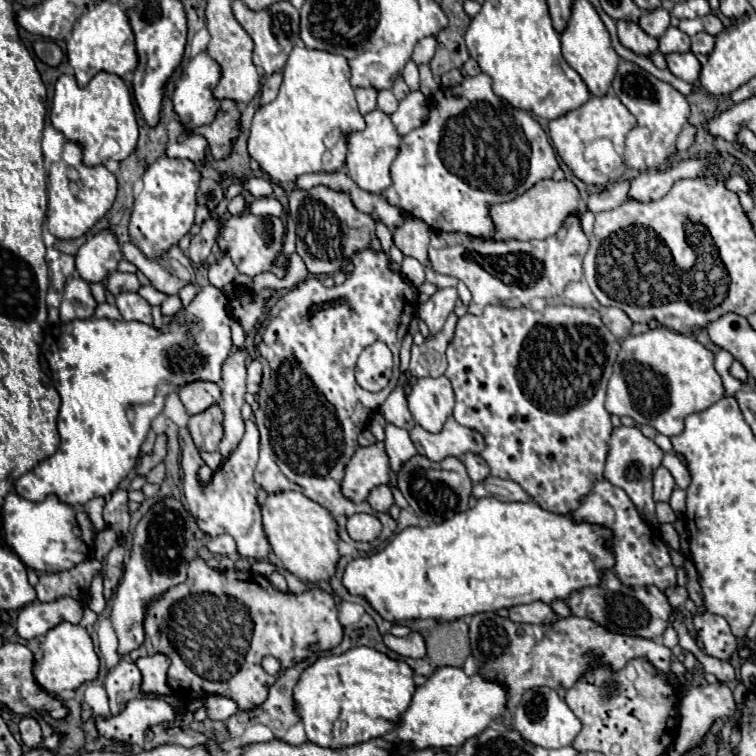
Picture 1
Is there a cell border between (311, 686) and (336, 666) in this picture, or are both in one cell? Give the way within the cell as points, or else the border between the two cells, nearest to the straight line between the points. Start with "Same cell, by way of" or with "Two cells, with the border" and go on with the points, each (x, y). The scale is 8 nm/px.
Same cell, by way of (316, 674)

